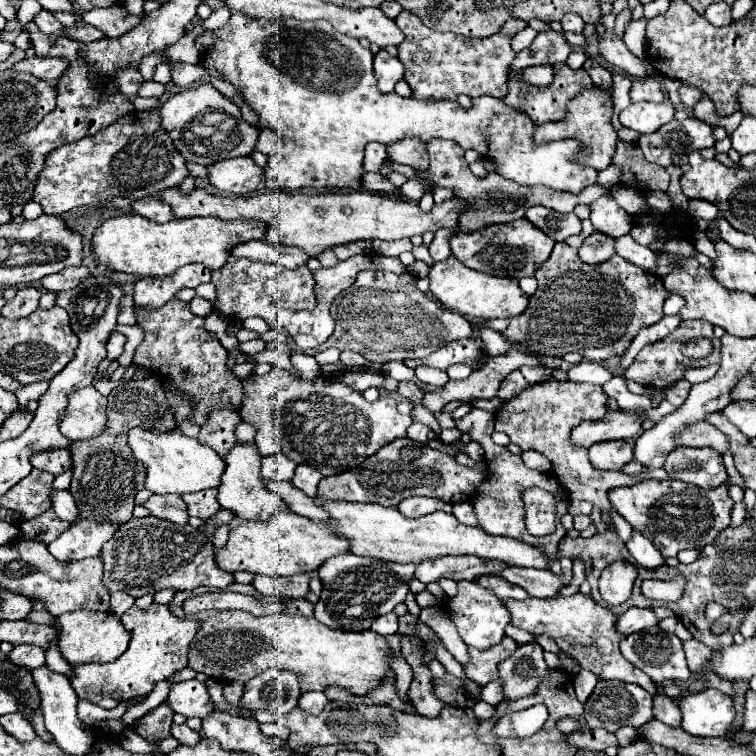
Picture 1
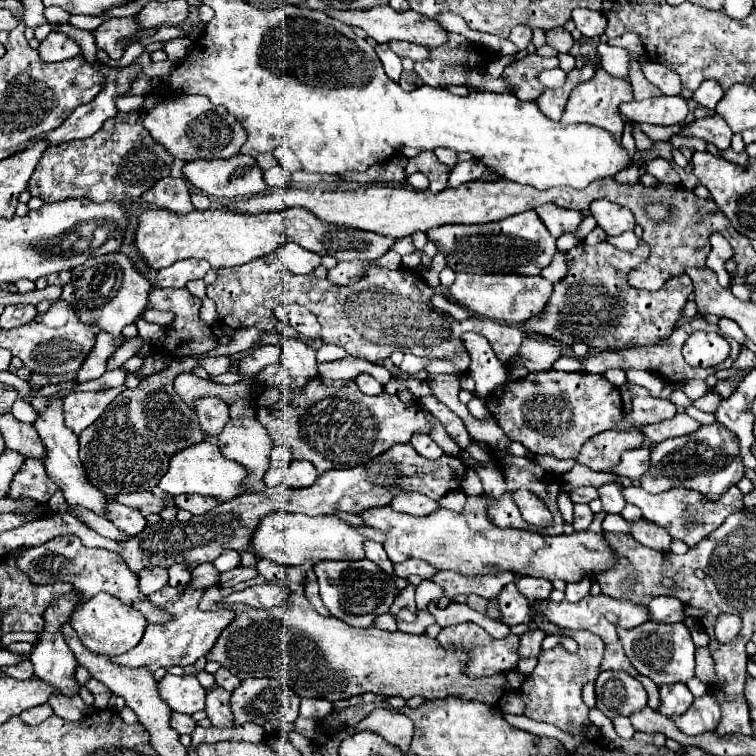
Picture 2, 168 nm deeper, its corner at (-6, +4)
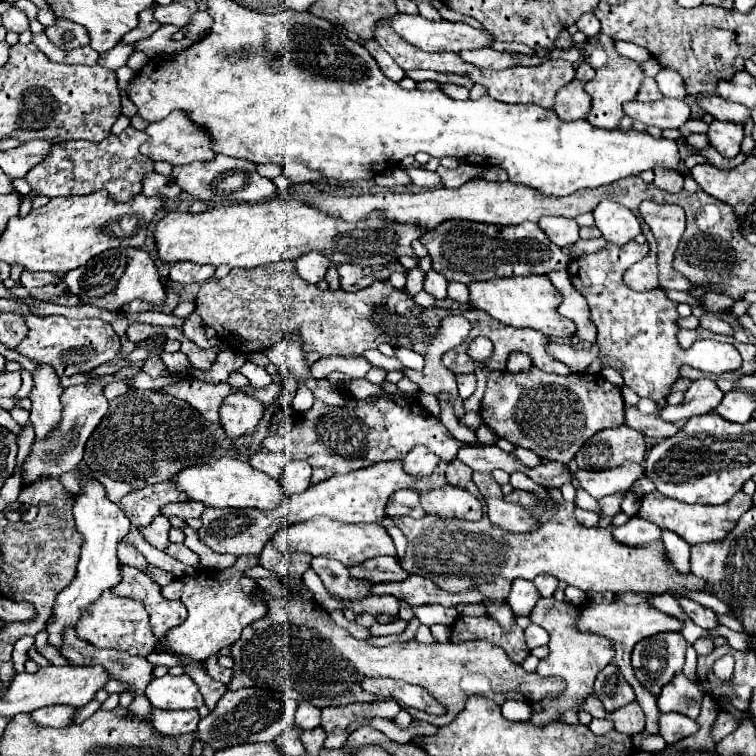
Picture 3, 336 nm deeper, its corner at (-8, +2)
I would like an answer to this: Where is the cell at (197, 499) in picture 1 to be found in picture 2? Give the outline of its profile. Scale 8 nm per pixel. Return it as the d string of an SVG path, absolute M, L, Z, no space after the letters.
M180 494L180 496L174 496L174 502L178 508L188 510L192 514L204 514L220 504L210 496L198 496L198 494Z

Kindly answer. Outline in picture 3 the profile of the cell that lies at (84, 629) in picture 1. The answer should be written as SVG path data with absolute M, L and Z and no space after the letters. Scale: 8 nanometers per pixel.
M106 590L88 610L84 610L80 622L76 624L76 634L96 648L124 650L132 656L148 656L156 648L156 636L148 624L148 612L144 606L130 598L120 598Z

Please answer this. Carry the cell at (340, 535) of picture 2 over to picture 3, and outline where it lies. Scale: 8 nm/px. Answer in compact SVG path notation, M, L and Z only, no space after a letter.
M310 518L300 524L286 526L278 530L278 536L272 542L280 552L296 550L296 552L304 552L310 556L334 558L346 566L354 566L354 564L366 562L382 554L396 556L394 542L382 524L344 524L344 522L330 520L330 518Z

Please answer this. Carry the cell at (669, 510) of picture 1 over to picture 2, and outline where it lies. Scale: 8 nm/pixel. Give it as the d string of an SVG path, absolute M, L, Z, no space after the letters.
M628 486L628 488L624 488L622 494L624 494L626 502L630 502L642 510L642 516L646 520L668 528L672 538L684 540L688 546L696 546L702 538L706 538L712 530L716 530L726 520L726 516L744 508L744 502L742 502L744 494L738 490L738 486L732 486L718 502L710 502L704 496L700 496L698 492L686 490L686 488L672 488L668 492L654 496L654 494L648 494L642 486Z

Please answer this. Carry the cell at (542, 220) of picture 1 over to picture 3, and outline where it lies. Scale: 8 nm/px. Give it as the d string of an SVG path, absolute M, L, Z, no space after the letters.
M544 216L544 218L540 218L538 224L546 232L546 236L556 246L560 246L560 248L578 240L578 224L572 218L564 218L564 216Z

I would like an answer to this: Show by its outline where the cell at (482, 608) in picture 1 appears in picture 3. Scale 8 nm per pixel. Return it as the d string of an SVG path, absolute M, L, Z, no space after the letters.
M516 580L506 602L510 604L514 616L528 616L530 610L536 606L538 598L540 598L540 594L536 592L536 588L530 580Z

